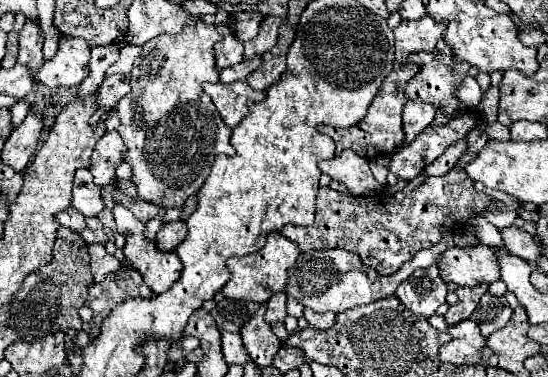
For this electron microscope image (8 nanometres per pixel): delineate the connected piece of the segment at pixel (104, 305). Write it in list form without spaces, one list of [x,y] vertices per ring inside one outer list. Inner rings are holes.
[[[121,265],[119,271],[109,273],[101,283],[93,283],[89,287],[89,307],[93,309],[91,319],[91,331],[89,337],[95,339],[101,331],[103,319],[123,301],[131,297],[143,297],[149,299],[153,291],[143,283],[143,277],[133,267]]]

